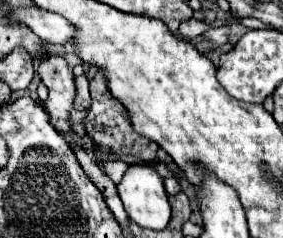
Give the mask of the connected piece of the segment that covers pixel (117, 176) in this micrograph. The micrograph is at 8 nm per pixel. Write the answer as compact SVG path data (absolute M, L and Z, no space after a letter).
M99 159L97 163L101 163L103 167L105 167L105 173L109 175L109 179L113 181L113 183L119 183L121 179L123 179L123 175L125 175L125 171L129 169L129 163L125 163L125 161L119 161L119 159L115 159L115 161L111 161L111 159Z

